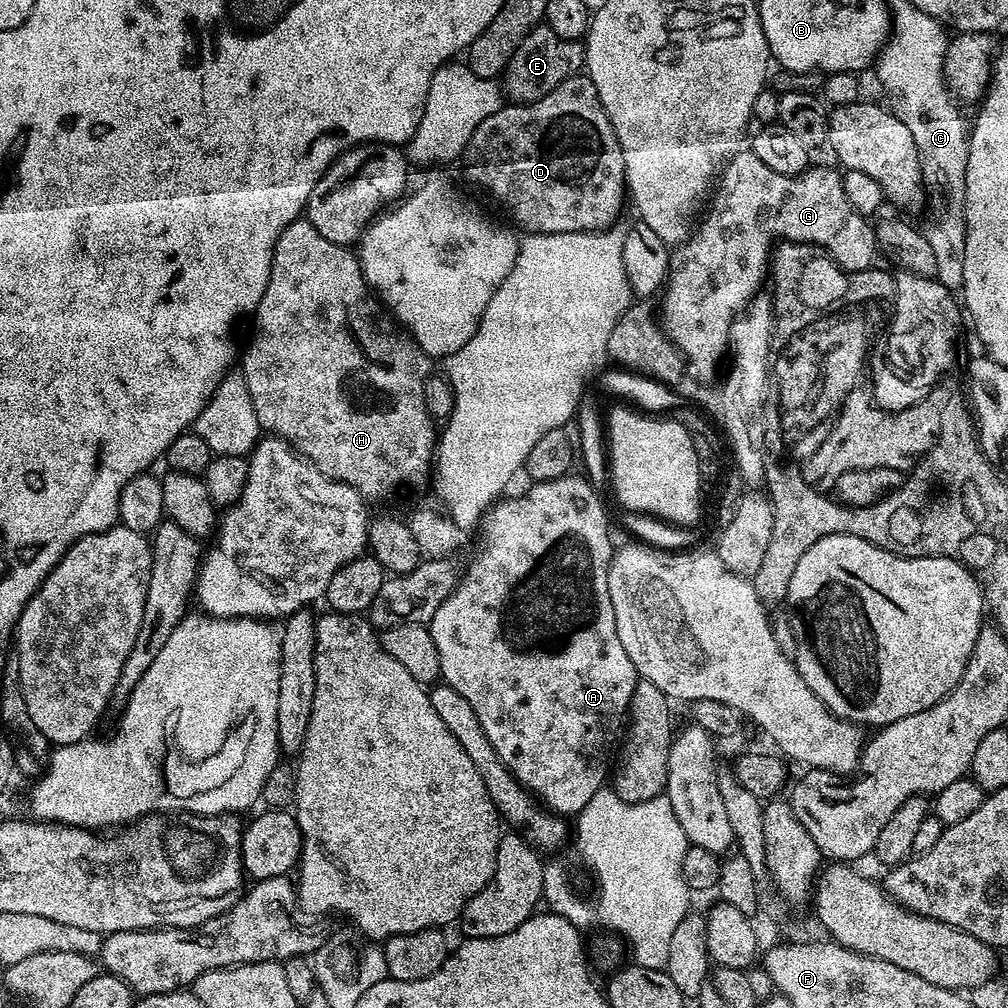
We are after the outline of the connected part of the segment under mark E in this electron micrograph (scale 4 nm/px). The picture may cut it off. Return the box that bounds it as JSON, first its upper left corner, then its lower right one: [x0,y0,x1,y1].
[502,23,584,104]

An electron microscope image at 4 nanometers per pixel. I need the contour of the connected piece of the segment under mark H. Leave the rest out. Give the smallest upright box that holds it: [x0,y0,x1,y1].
[242,218,438,502]

